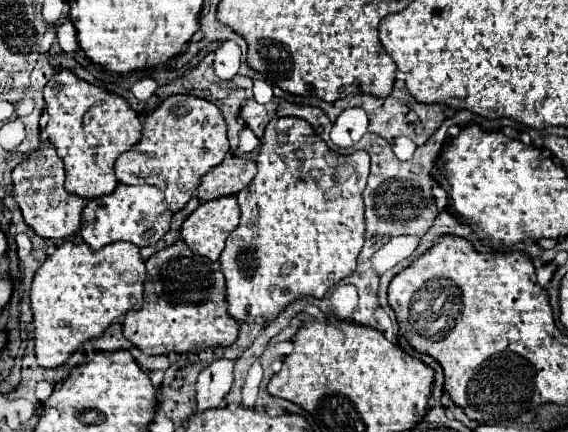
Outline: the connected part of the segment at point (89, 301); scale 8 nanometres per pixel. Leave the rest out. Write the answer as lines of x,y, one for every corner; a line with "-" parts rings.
65,242
55,248
43,266
35,272
31,288
31,310
35,324
35,354
37,364
43,368
59,368
67,358
79,350
87,340
99,338
107,332
113,322
119,322
129,310
141,310
143,306
143,284
145,284
145,262
139,258
139,248
131,242
115,242
99,252
91,252
85,244

